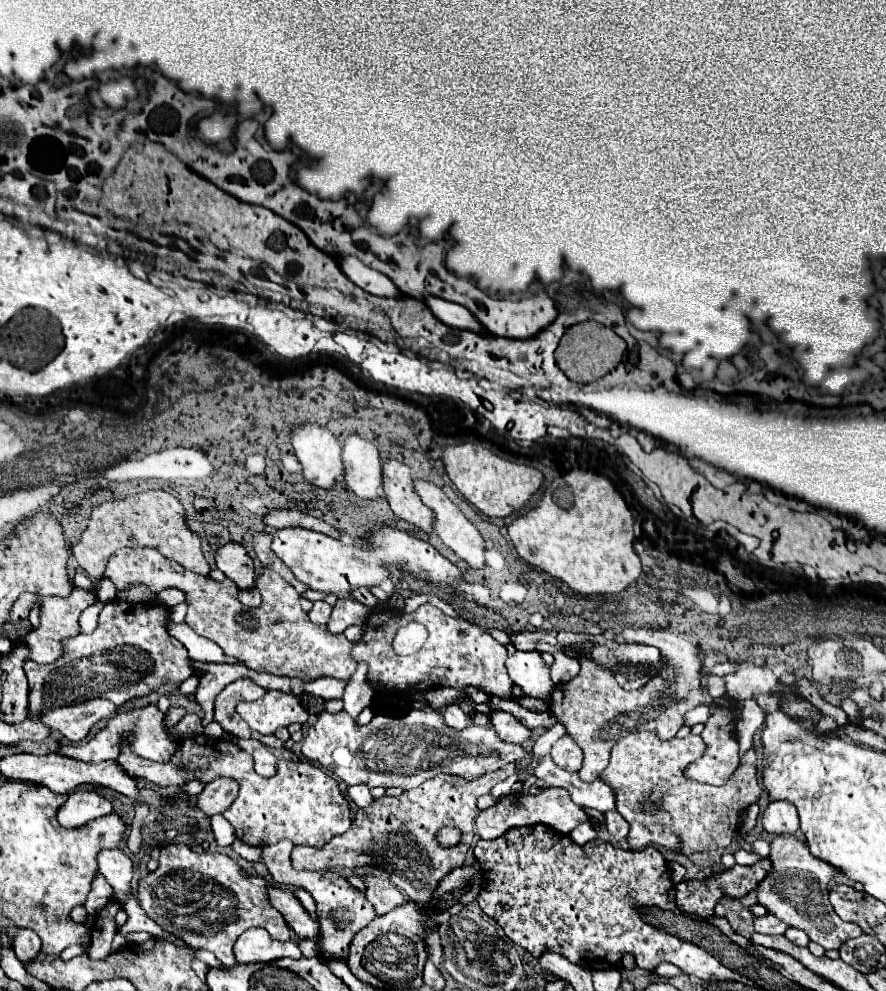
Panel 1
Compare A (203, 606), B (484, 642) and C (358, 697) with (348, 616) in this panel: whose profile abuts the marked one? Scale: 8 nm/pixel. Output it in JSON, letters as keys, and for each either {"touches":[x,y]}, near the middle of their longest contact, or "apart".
{"A":{"touches":[331,631]},"B":{"touches":[368,619]},"C":"apart"}

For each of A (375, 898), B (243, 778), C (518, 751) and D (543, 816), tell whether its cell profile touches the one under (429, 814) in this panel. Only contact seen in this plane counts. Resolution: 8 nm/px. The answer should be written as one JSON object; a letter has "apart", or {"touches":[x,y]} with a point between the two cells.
{"A":{"touches":[398,888]},"B":{"touches":[329,839]},"C":{"touches":[462,776]},"D":{"touches":[474,824]}}

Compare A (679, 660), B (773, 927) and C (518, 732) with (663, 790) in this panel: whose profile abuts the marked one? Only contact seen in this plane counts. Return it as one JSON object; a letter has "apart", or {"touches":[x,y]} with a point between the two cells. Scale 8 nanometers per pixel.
{"A":{"touches":[628,734]},"B":"apart","C":"apart"}

